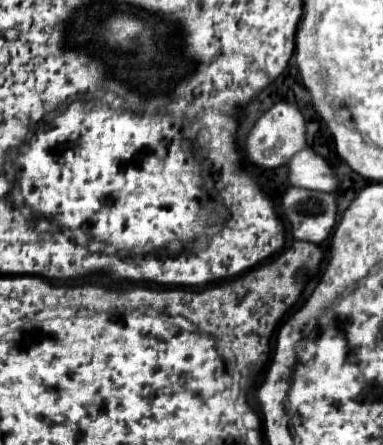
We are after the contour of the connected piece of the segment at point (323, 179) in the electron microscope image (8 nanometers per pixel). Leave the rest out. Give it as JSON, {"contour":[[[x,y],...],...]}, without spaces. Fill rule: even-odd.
{"contour":[[[305,147],[289,161],[289,185],[313,191],[337,191],[339,179],[323,155],[313,147]]]}

